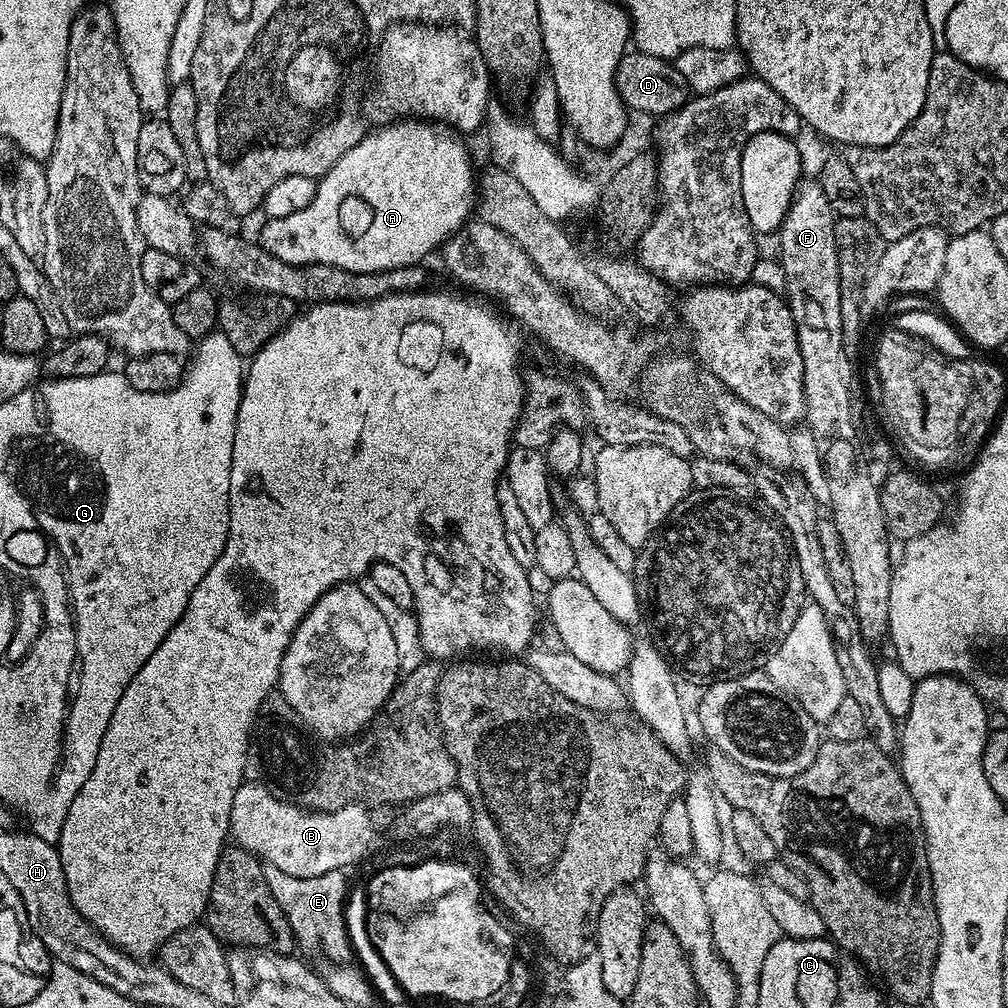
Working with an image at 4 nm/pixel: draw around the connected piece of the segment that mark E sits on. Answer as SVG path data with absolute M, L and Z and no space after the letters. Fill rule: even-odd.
M264 864L263 869L266 886L270 886L270 894L274 894L278 906L282 906L282 914L286 914L299 947L309 948L312 952L320 951L329 960L329 965L347 965L354 953L344 918L345 901L350 889L345 873L327 872L314 878L298 878L294 874L286 874L286 870L278 870L278 866L273 864Z

